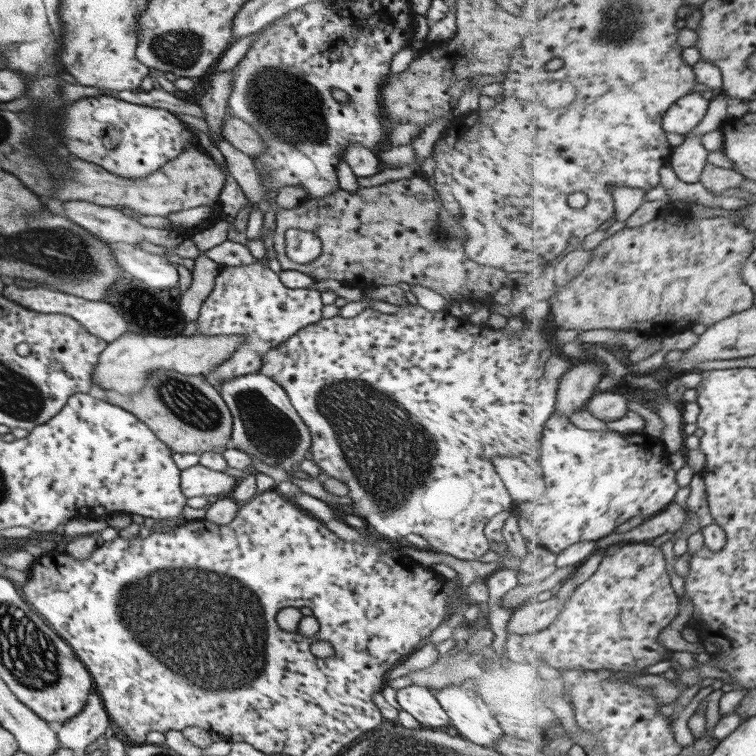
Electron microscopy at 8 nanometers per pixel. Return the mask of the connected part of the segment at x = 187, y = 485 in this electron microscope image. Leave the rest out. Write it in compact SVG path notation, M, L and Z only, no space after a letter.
M200 464L182 470L181 491L186 498L195 496L218 496L230 494L240 479L224 472L210 470Z

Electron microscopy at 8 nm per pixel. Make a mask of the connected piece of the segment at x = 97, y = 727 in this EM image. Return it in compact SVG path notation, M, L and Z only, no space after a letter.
M96 690L88 693L82 710L69 718L57 733L59 744L72 750L84 750L102 737L109 727L109 714Z

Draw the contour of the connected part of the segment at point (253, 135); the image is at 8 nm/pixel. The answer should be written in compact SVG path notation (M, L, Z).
M233 117L224 122L222 127L222 135L232 146L241 150L244 154L254 155L264 154L267 150L267 144L261 137L261 134L253 131L248 124L244 124L244 120Z

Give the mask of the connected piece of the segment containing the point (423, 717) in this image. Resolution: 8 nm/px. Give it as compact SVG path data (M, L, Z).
M418 685L397 690L399 709L411 714L426 728L445 729L451 720L432 690Z

